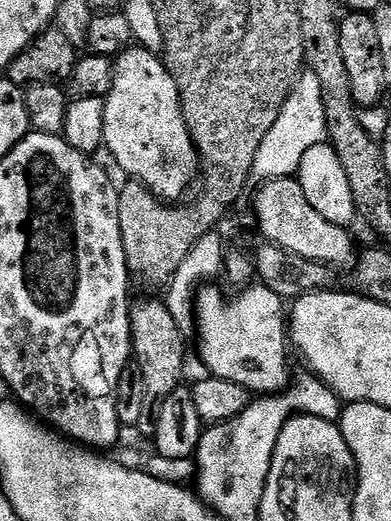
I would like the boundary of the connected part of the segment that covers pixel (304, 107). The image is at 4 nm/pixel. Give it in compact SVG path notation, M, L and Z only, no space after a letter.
M310 74L304 75L295 85L295 91L281 106L281 114L277 114L277 122L273 122L273 130L265 134L265 142L261 142L261 150L257 150L257 158L253 162L252 177L259 182L269 180L286 180L294 177L301 166L301 158L305 158L305 150L313 150L313 146L327 140L327 123L325 108L321 98L321 82Z

